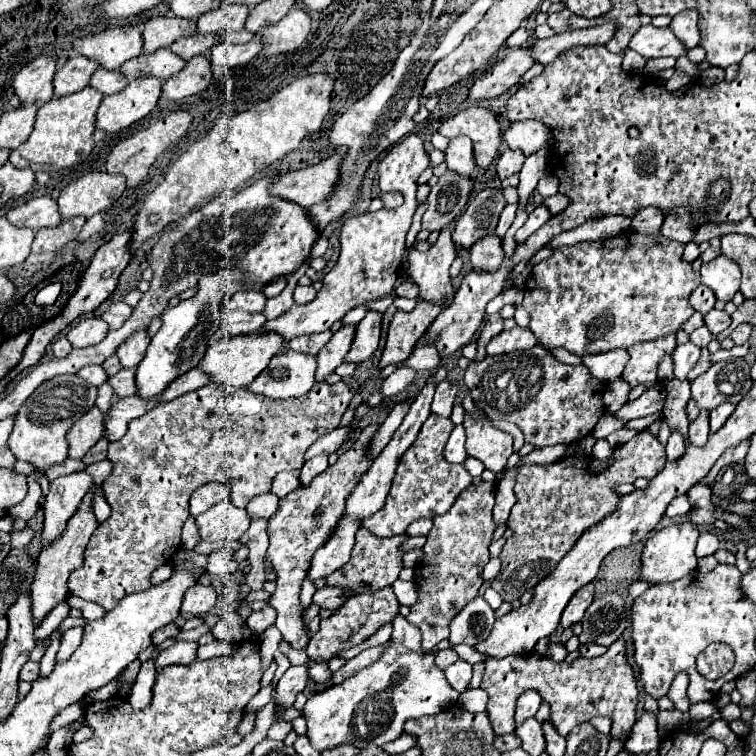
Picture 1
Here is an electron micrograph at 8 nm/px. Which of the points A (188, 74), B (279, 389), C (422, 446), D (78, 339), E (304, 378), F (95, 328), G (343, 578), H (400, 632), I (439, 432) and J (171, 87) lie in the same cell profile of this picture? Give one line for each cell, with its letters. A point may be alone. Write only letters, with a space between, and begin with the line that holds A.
A J
B E
C I
D F
G
H

